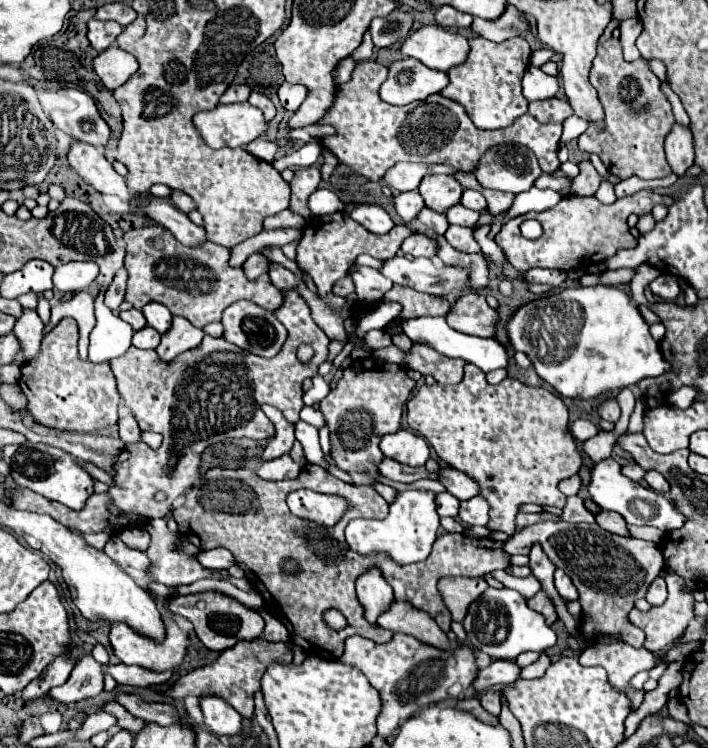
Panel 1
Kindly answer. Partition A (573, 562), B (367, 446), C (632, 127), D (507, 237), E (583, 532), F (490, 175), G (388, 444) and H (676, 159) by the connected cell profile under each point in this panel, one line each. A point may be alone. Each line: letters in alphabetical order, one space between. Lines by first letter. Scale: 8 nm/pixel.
A E
B
C
D
F
G
H

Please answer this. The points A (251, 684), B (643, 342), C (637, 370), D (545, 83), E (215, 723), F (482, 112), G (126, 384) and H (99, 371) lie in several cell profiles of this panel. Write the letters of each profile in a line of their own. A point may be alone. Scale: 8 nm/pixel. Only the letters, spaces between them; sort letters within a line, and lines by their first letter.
A
B C
D
E
F
G
H

